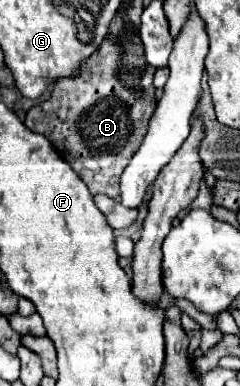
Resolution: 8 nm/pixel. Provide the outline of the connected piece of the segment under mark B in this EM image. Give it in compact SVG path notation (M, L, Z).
M103 40L99 52L95 56L87 58L81 64L81 76L77 78L63 78L57 80L51 92L51 98L45 100L43 104L37 104L29 110L25 118L25 126L37 134L43 134L59 152L61 156L71 164L71 168L77 172L79 178L85 174L85 184L91 194L107 194L111 198L119 196L119 176L123 174L123 168L129 164L131 156L135 154L135 148L139 148L145 132L147 132L147 122L155 110L155 88L153 88L153 74L155 68L147 66L143 78L141 78L141 94L137 90L129 90L121 84L117 78L117 62L121 58L121 44Z

